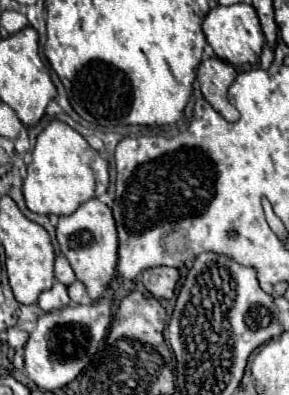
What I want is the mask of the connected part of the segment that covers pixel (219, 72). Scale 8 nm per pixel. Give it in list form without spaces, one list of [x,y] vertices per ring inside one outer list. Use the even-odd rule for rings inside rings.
[[[207,58],[199,64],[197,70],[197,80],[201,84],[201,92],[205,96],[205,100],[227,120],[227,122],[235,122],[239,120],[239,112],[231,106],[231,102],[227,100],[227,88],[231,86],[233,78],[237,76],[237,72],[233,70],[231,64],[219,60],[219,58]]]

